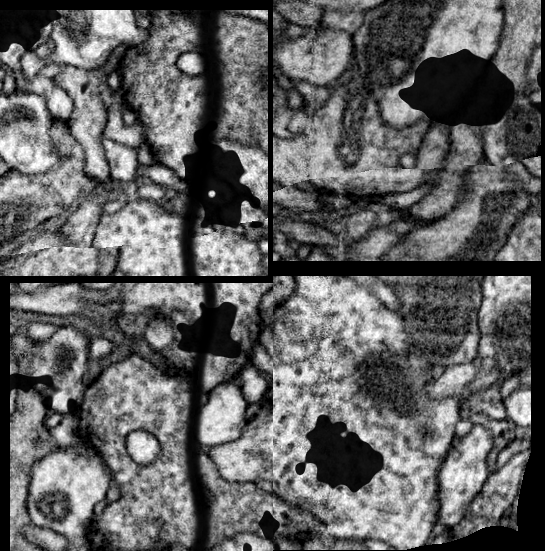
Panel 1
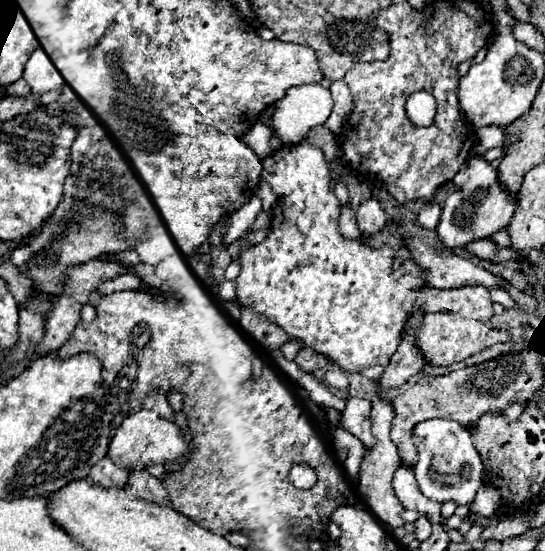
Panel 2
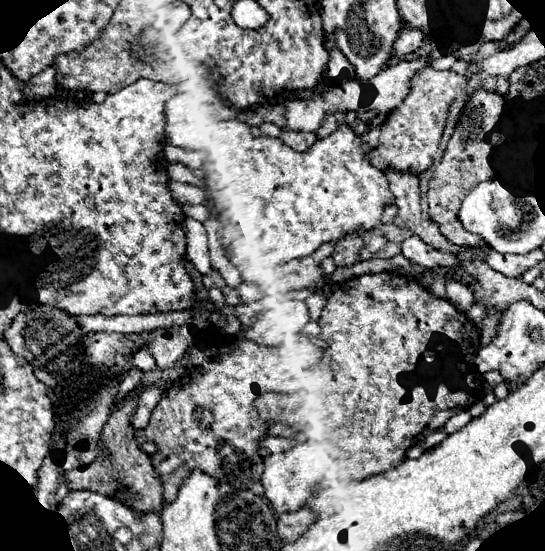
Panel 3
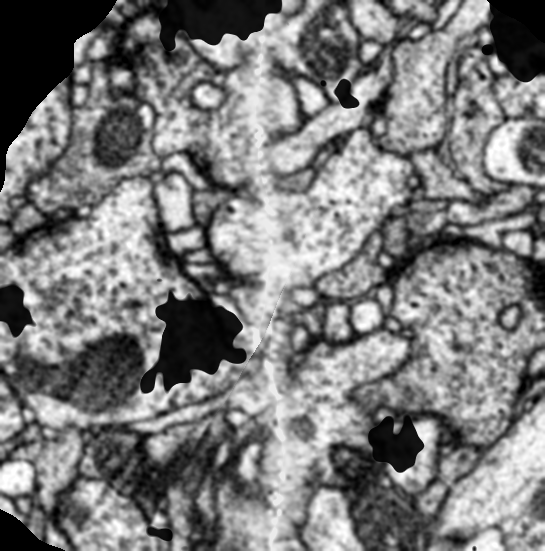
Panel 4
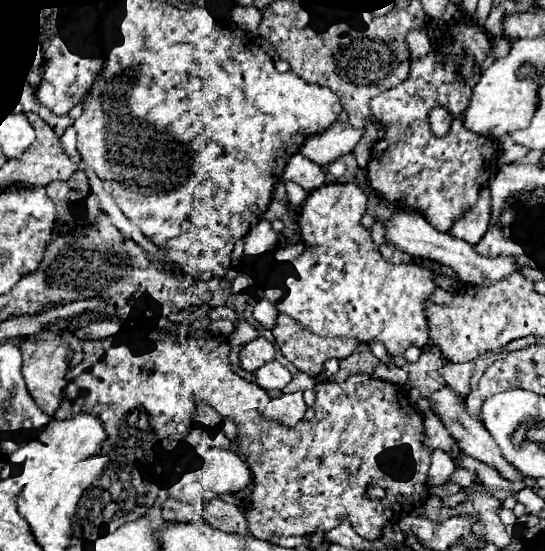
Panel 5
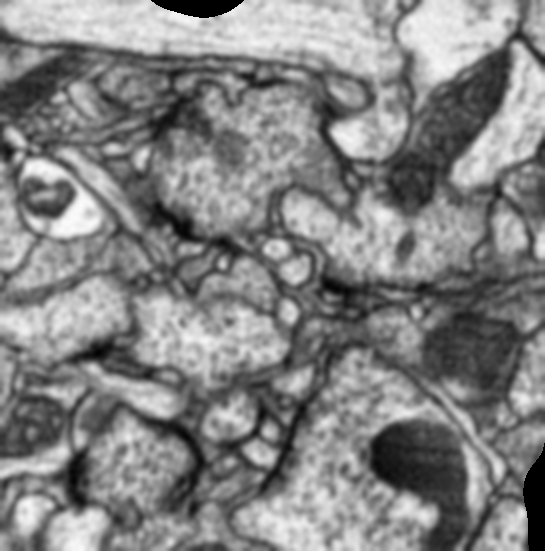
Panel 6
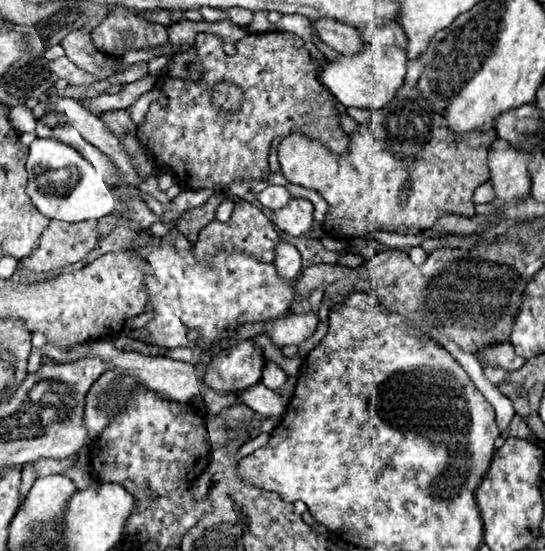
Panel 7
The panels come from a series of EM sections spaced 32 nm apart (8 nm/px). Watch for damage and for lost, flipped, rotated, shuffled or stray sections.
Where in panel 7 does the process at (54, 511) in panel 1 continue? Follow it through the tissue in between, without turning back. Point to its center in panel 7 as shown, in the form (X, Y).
(96, 518)

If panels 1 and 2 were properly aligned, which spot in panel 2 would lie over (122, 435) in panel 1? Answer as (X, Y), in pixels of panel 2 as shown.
(436, 125)

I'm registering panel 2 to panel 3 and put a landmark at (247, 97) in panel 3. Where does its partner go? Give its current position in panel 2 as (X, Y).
(352, 159)

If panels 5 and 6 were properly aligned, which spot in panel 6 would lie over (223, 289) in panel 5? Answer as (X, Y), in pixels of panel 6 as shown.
(334, 333)

